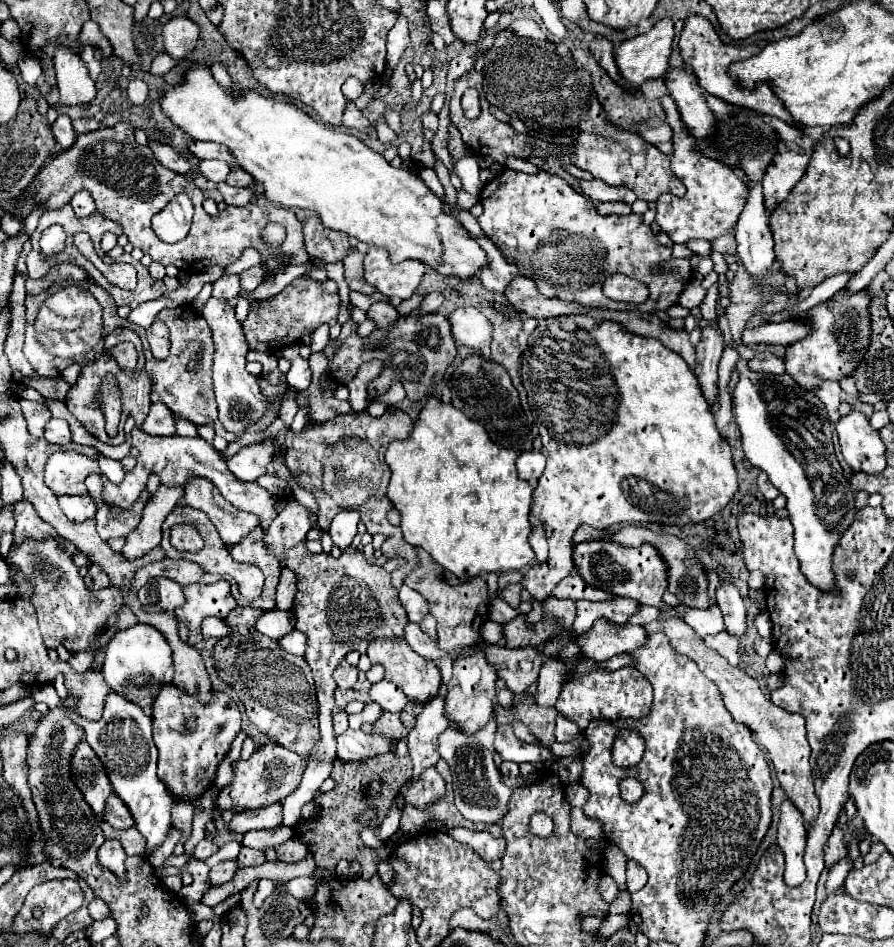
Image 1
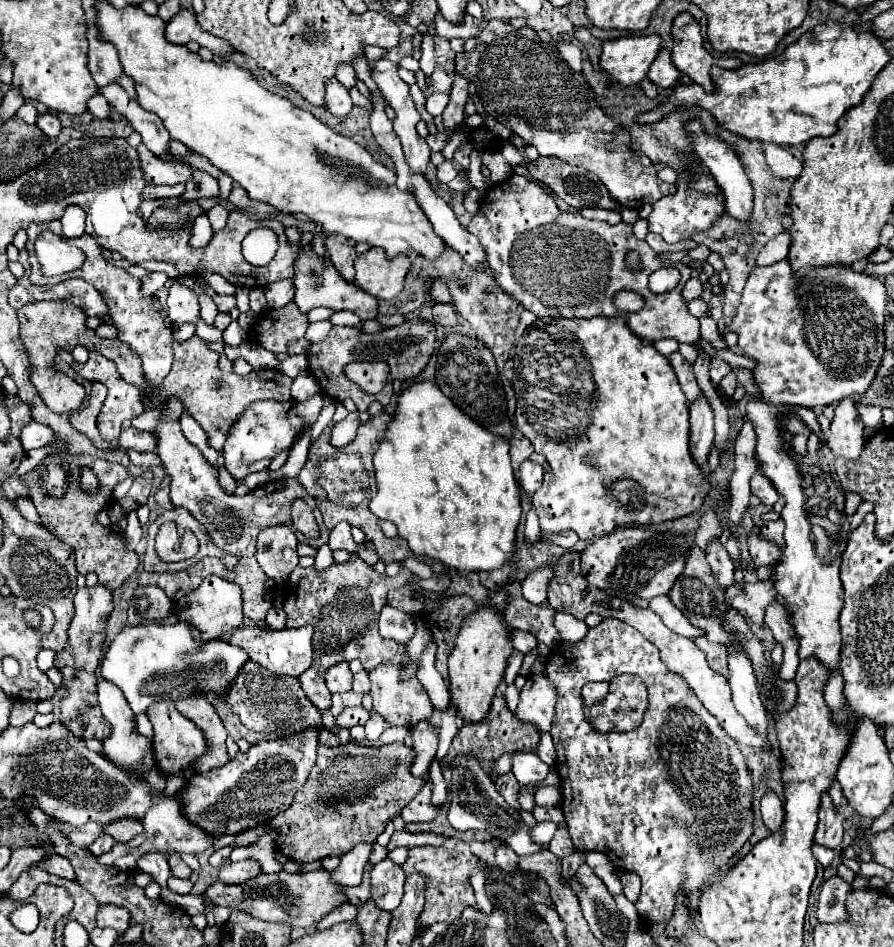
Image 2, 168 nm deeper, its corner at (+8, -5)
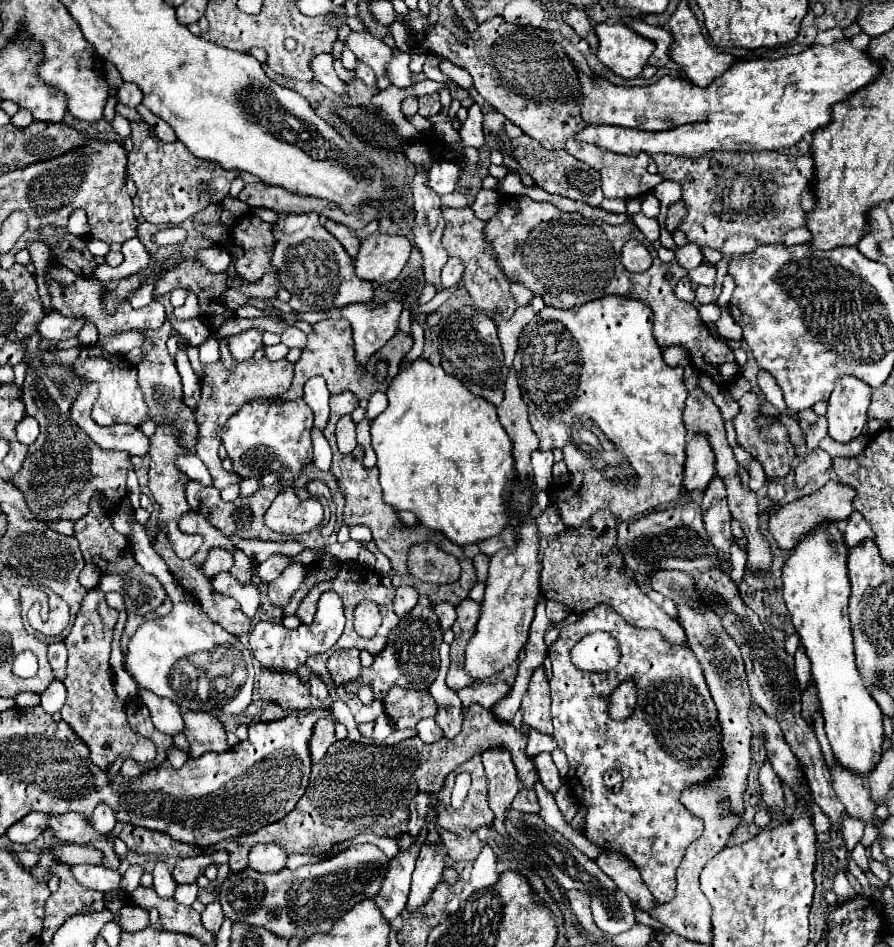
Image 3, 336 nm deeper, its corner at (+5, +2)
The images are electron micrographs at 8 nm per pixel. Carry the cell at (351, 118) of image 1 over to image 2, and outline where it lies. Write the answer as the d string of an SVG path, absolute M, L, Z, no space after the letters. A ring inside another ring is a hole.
M330 77L326 81L326 107L330 109L330 113L336 117L344 117L350 113L352 105L354 103L348 95L348 89L338 79Z

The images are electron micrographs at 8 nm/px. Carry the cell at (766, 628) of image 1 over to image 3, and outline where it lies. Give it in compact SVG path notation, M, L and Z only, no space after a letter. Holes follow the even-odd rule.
M737 544L731 546L731 578L735 584L743 582L745 576L745 562L747 562L747 554L743 550L737 548Z

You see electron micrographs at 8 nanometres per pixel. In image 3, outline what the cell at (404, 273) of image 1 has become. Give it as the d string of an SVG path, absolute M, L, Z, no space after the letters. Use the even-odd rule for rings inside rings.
M371 234L361 242L355 258L357 276L375 284L393 282L411 254L411 242L405 236Z

